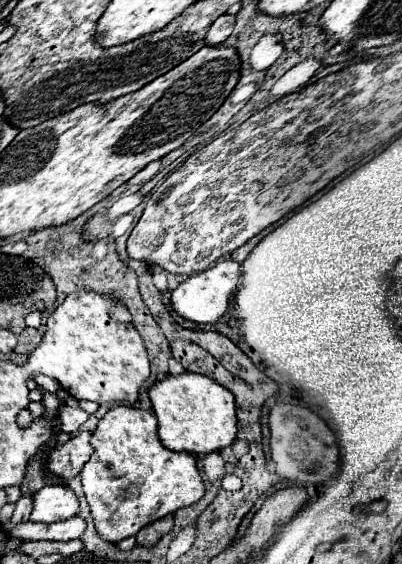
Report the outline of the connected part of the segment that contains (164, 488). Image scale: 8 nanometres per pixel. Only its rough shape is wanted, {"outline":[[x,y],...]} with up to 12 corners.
{"outline":[[110,408],[82,478],[116,544],[204,496],[152,410]]}

